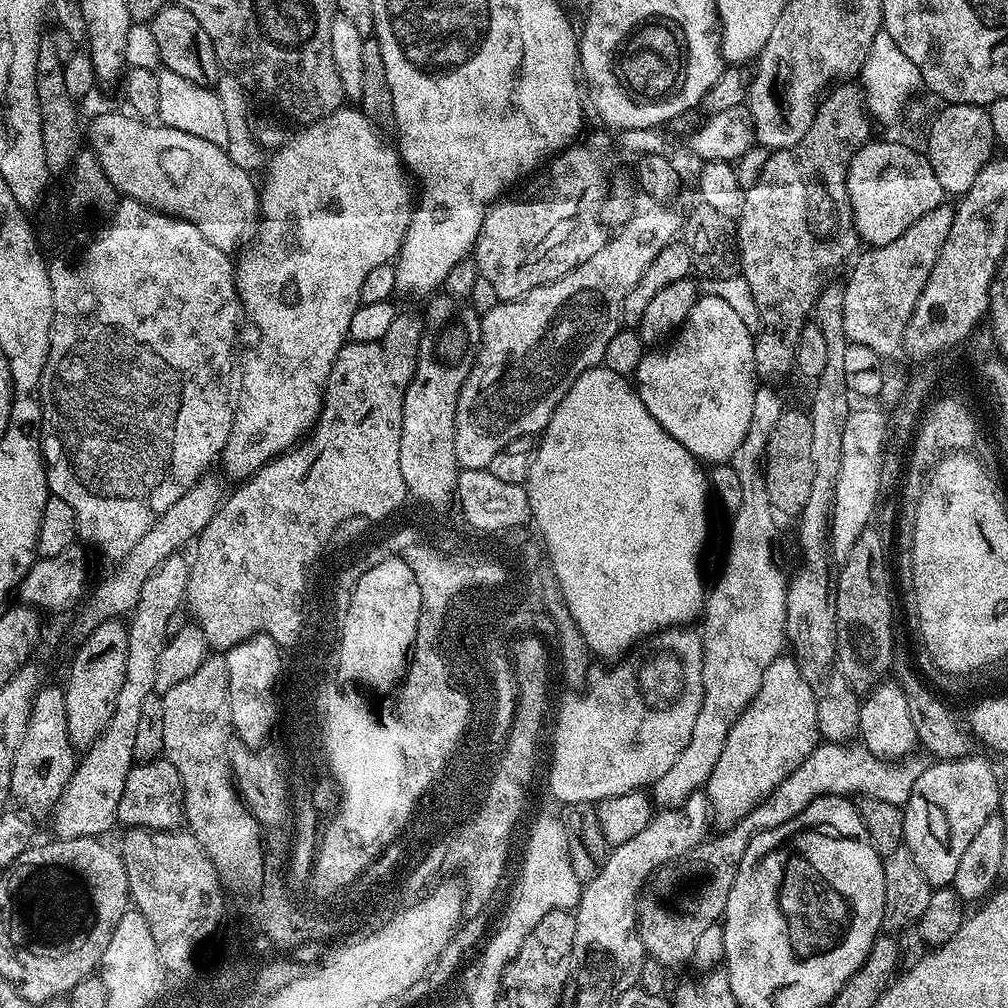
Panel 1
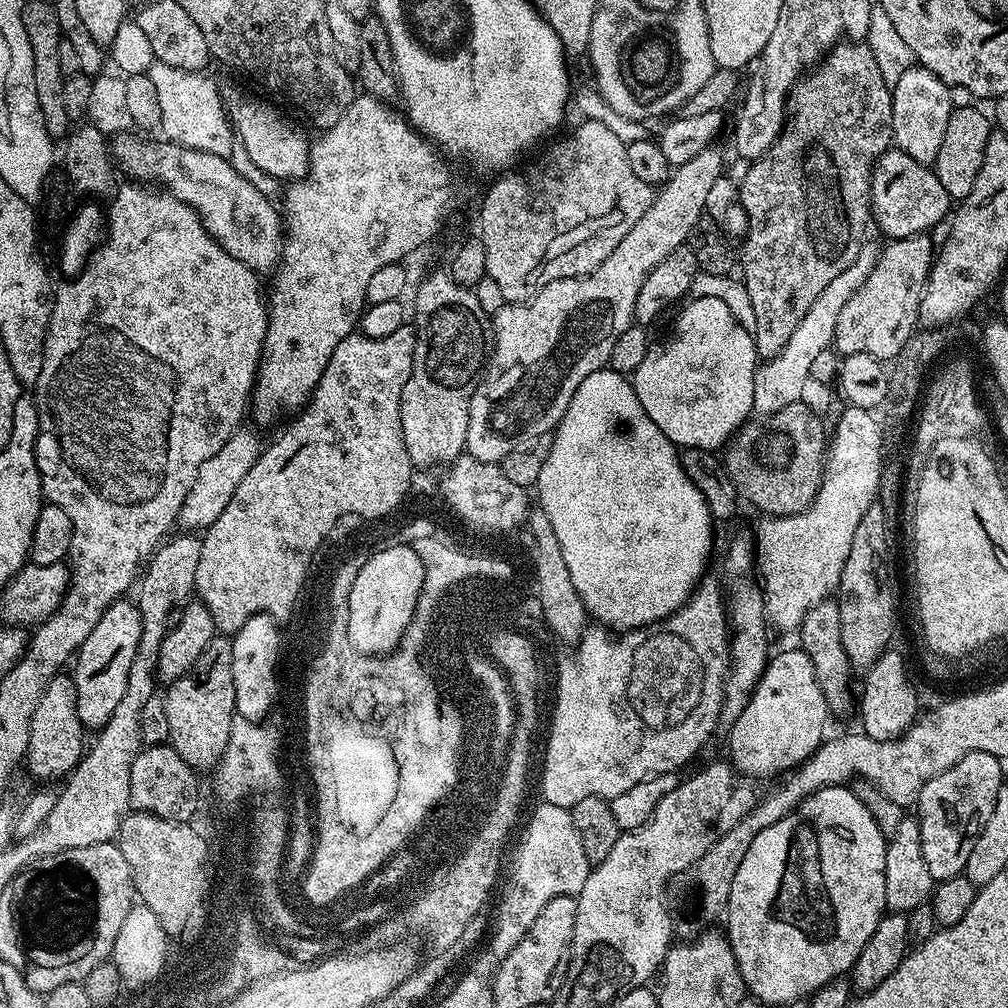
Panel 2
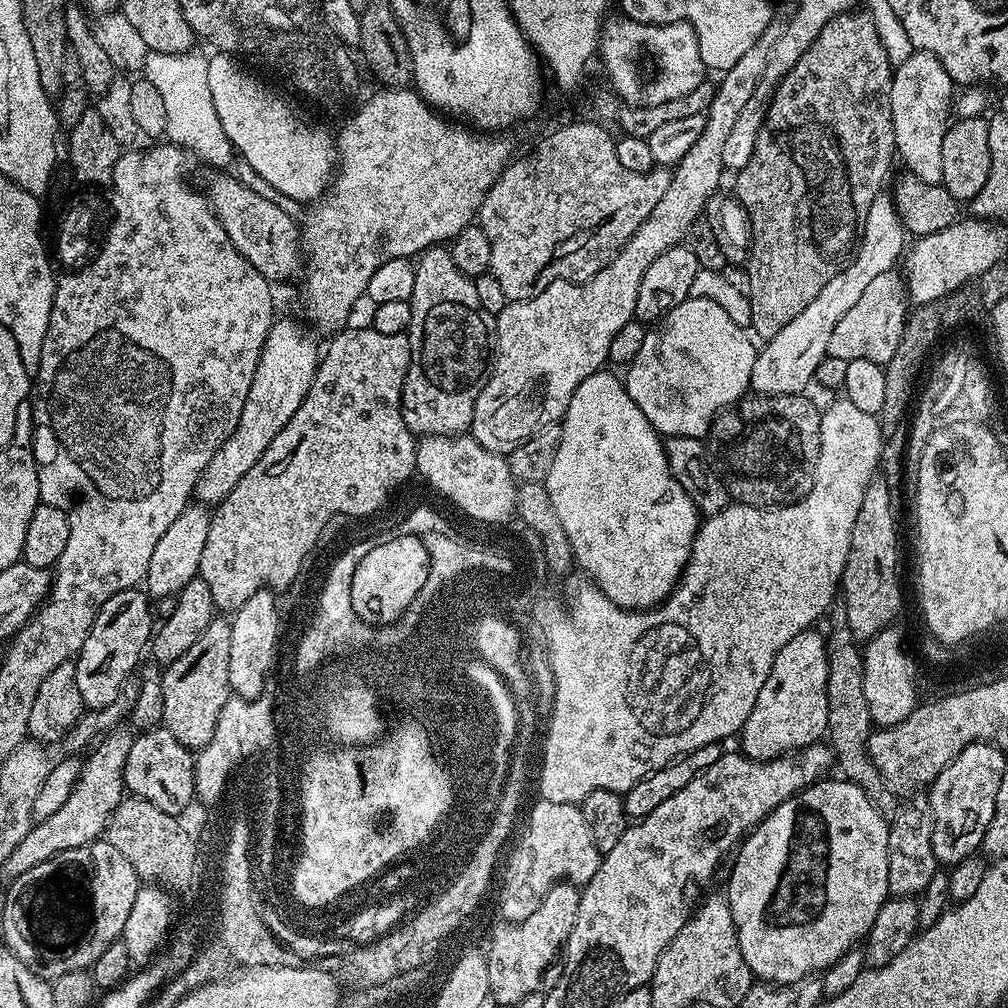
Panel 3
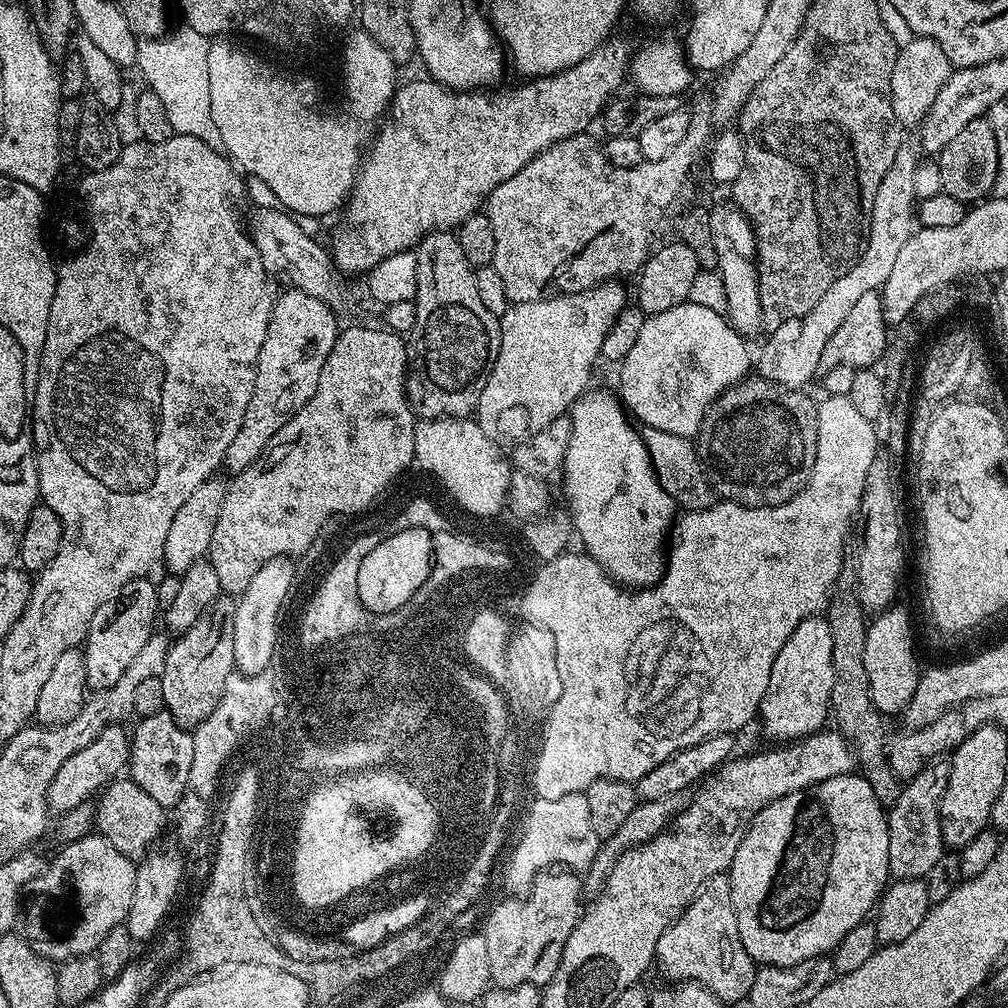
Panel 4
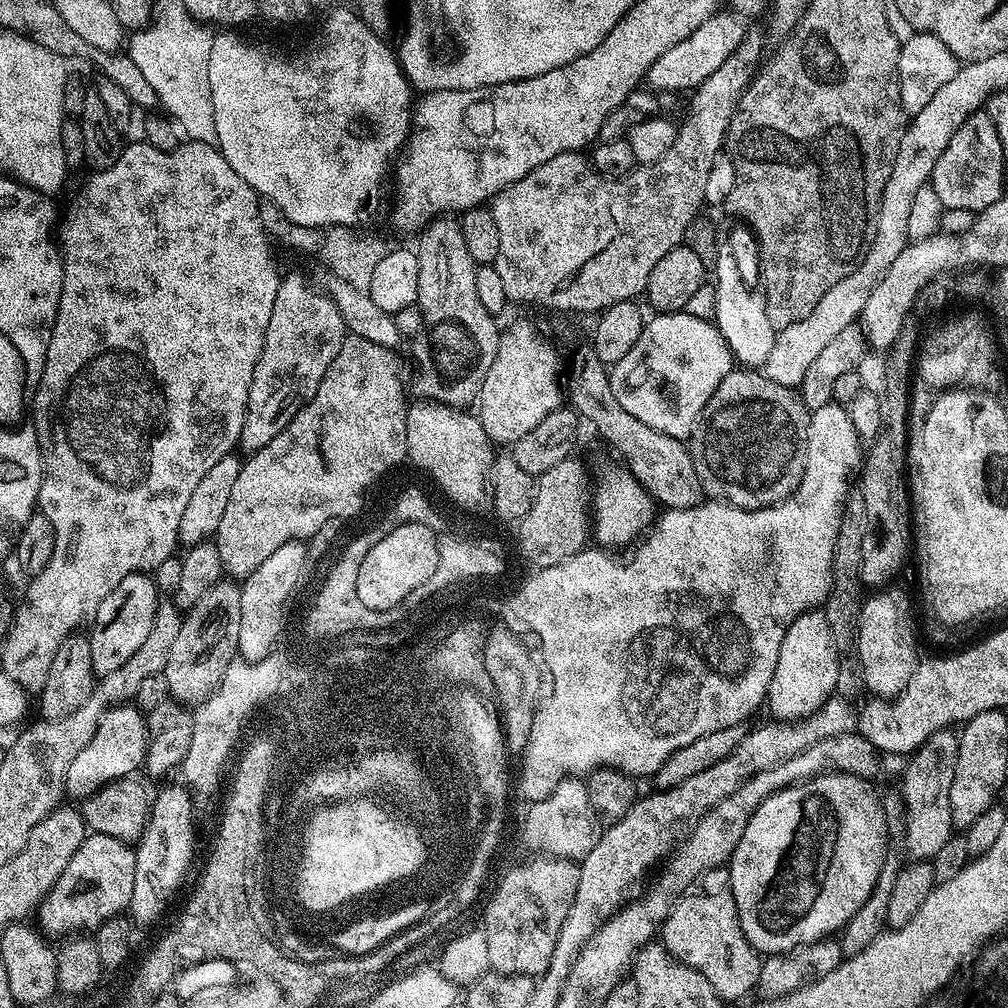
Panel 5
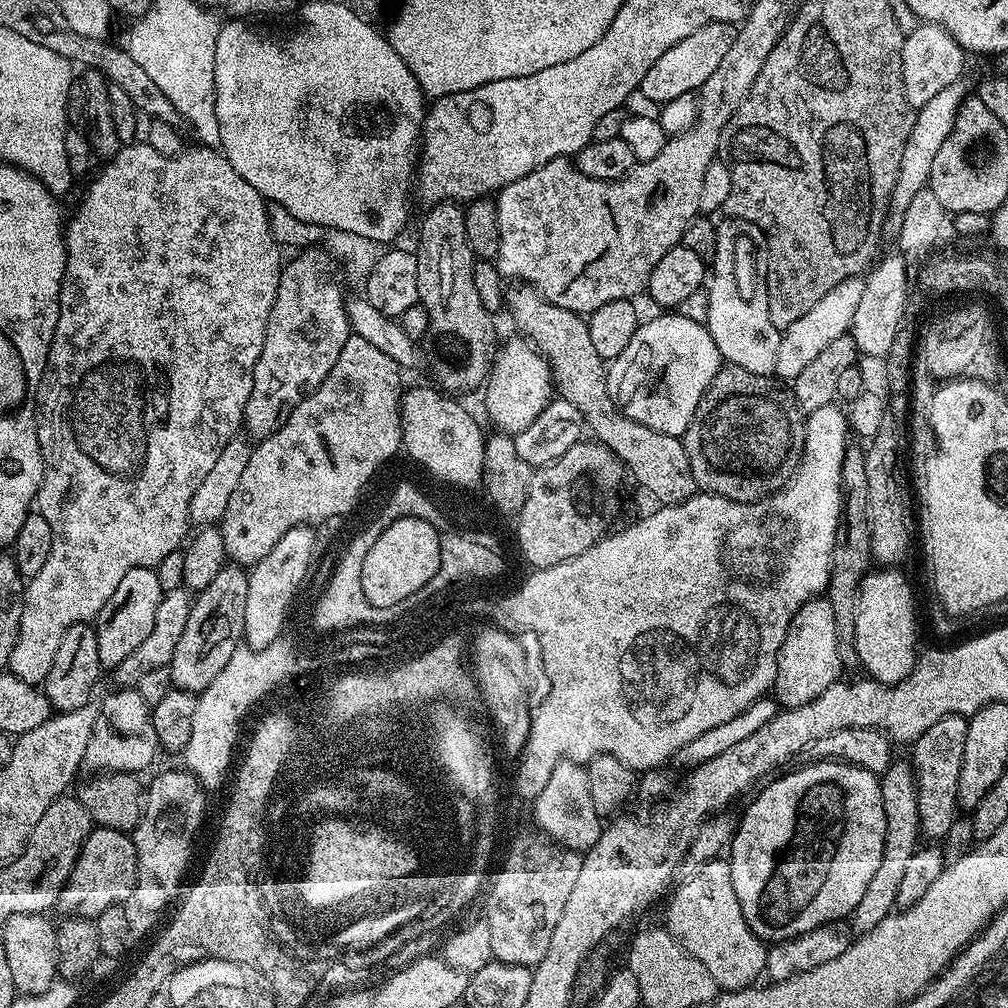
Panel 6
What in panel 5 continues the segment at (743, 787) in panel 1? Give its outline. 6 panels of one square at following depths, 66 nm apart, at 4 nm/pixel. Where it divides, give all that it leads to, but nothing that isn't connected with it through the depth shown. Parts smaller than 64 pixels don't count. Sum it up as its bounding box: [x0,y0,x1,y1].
[766,610,840,722]

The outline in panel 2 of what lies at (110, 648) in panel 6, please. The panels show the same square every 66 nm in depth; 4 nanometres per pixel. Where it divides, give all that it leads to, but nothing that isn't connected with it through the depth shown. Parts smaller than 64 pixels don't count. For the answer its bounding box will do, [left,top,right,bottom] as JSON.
[75,598,142,730]

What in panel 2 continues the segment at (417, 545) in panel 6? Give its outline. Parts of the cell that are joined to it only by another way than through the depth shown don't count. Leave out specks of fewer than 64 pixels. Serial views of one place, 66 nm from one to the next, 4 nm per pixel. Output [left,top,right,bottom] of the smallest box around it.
[348,542,423,656]

